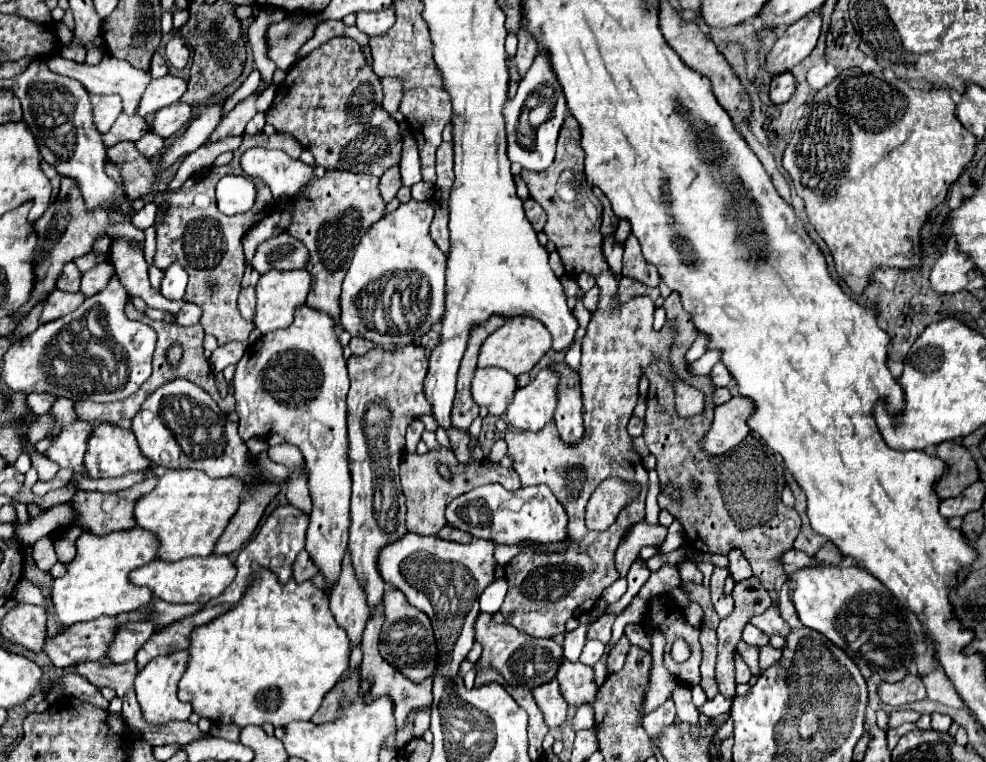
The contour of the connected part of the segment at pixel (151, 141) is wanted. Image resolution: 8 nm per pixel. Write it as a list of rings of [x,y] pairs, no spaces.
[[[146,133],[140,141],[136,141],[136,149],[144,155],[144,157],[156,157],[162,149],[164,149],[166,141],[156,137],[154,133]]]

